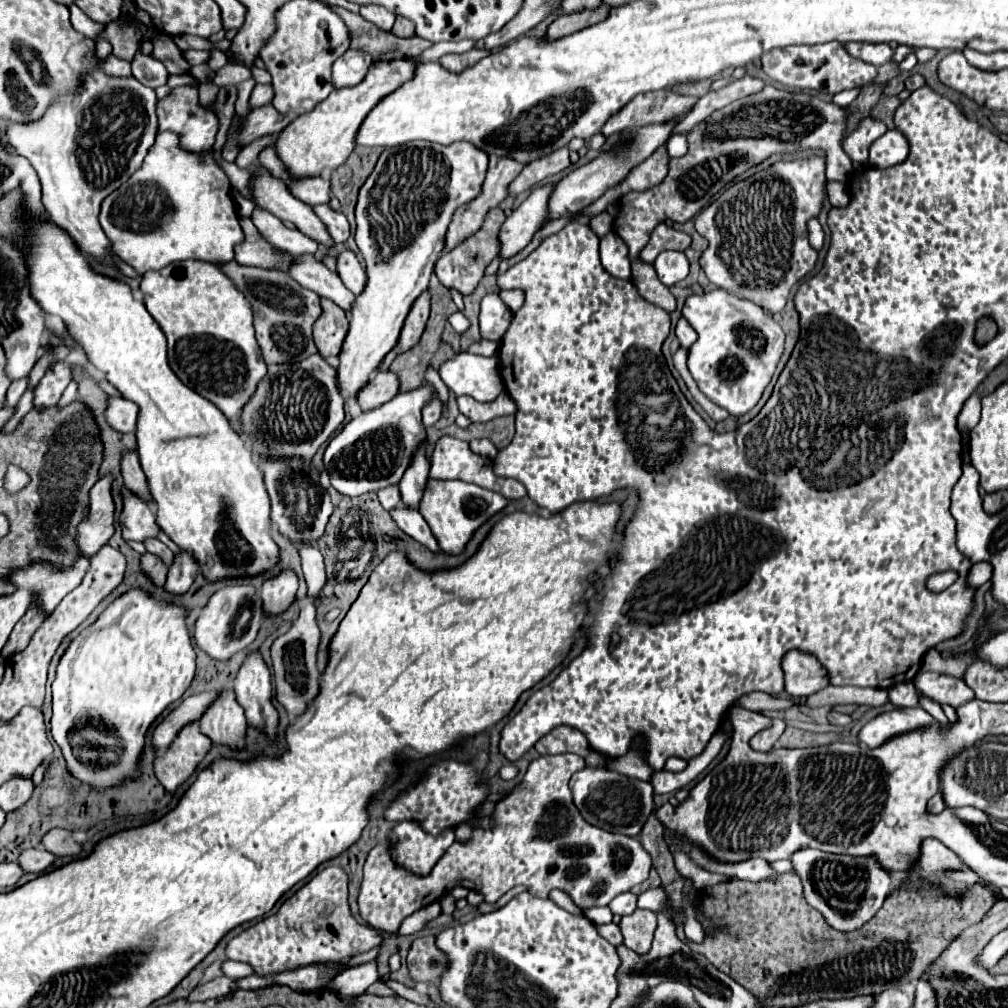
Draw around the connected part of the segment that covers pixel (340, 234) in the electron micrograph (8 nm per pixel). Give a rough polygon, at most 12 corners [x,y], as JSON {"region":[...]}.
{"region":[[328,204],[314,206],[334,242],[346,242],[350,224]]}

